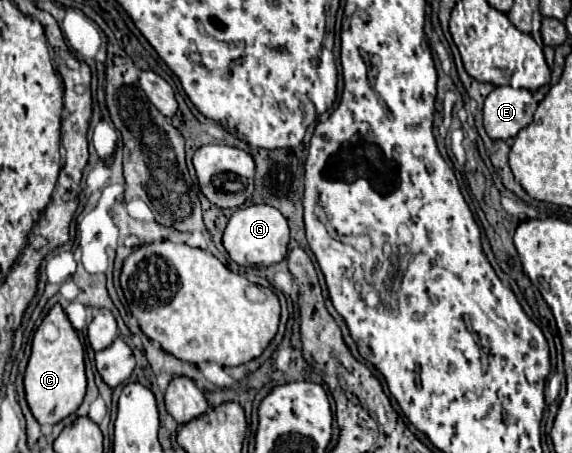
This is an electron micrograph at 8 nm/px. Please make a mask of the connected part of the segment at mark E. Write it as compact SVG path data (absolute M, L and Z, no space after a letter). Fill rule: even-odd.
M496 87L484 101L484 129L492 139L512 139L532 123L538 103L526 89Z

